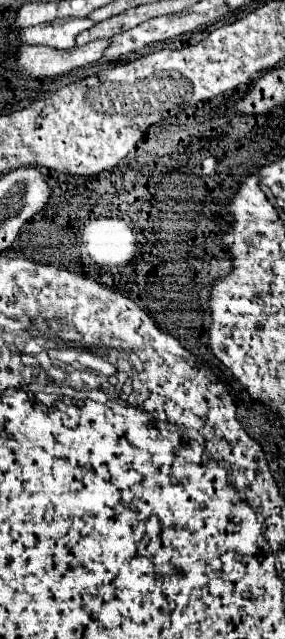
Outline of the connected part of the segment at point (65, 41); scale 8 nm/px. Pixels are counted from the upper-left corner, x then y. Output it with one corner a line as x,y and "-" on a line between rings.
87,17
83,19
57,19
57,23
47,23
39,27
27,27
19,31
19,41
25,45
47,45
55,49
71,49
75,45
75,35
93,27
95,23

